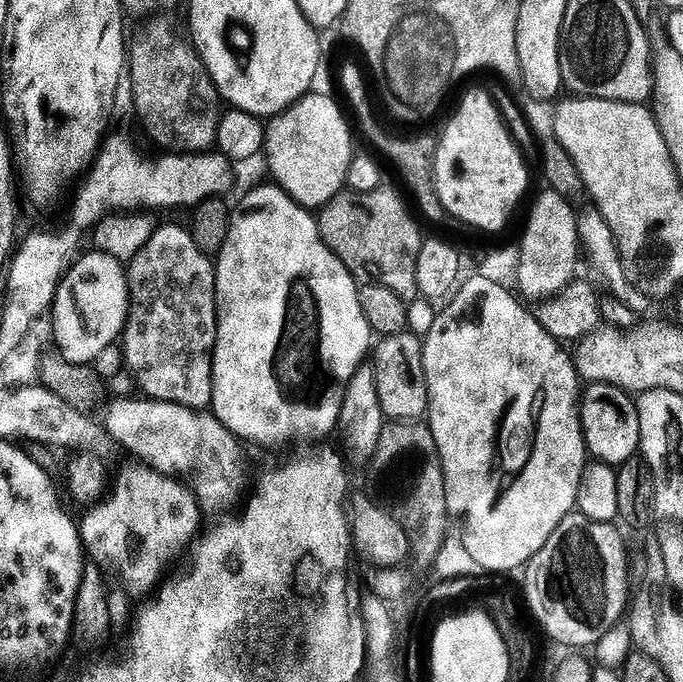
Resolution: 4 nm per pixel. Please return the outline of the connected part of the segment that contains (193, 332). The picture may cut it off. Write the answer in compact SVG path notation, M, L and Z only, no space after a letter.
M163 224L157 227L155 234L138 250L136 257L127 261L128 289L130 302L128 303L128 320L124 324L122 345L124 344L124 364L130 375L136 379L143 395L150 400L161 400L162 403L174 403L178 406L197 410L204 410L212 402L212 355L216 349L216 335L218 334L218 314L216 313L216 266L213 257L200 248L199 242L187 227L180 224Z

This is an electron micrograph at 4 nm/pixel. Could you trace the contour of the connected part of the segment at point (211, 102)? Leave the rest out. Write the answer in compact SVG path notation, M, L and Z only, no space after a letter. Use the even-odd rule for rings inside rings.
M152 18L136 32L136 37L131 37L126 48L126 72L132 75L132 104L136 107L136 116L144 127L144 132L160 147L172 154L204 154L208 147L216 144L216 135L220 129L222 115L222 97L202 58L196 52L195 44L180 37L176 24L172 20Z

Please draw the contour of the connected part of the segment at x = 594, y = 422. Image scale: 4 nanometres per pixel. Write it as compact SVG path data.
M591 384L583 389L580 398L580 425L589 453L599 463L619 466L640 452L639 416L637 401L621 388L606 384Z

